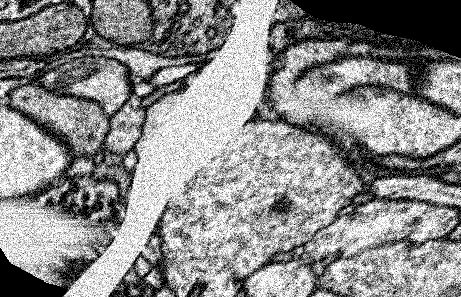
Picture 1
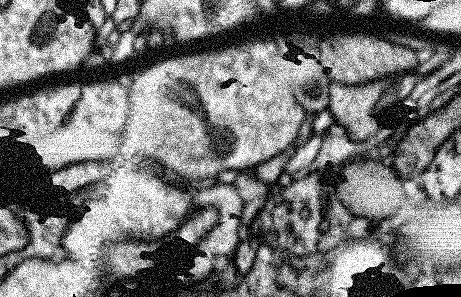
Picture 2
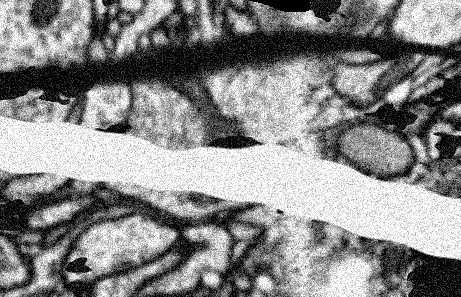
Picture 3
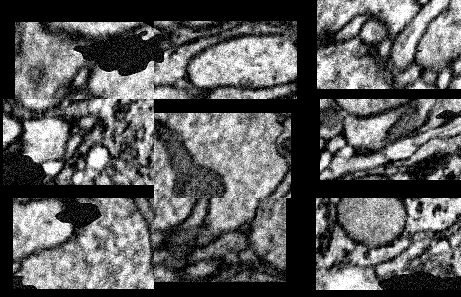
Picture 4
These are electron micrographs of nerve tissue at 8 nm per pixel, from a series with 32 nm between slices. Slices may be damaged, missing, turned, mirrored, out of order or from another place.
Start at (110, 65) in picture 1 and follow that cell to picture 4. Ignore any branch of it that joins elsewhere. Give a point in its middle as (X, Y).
(369, 135)

